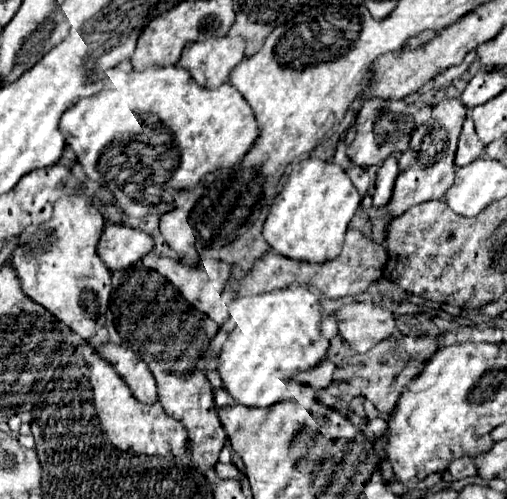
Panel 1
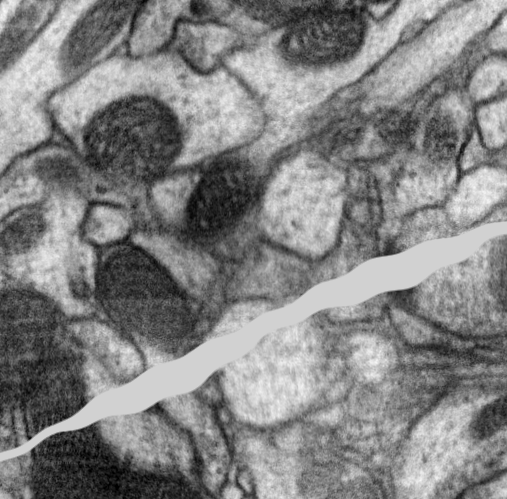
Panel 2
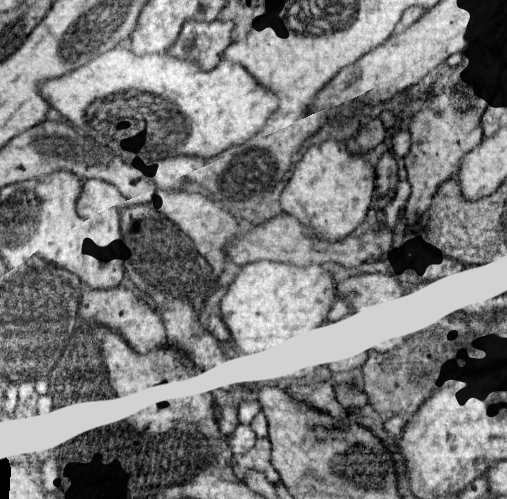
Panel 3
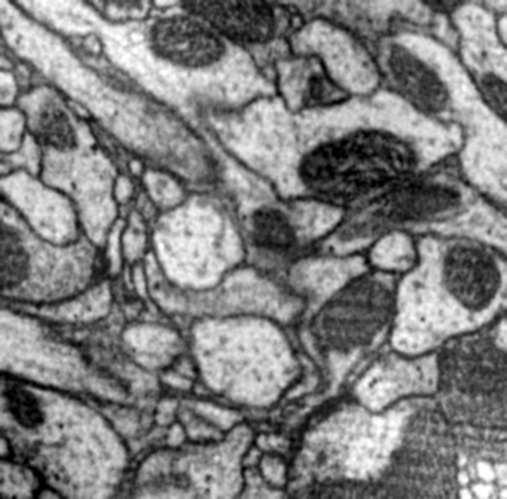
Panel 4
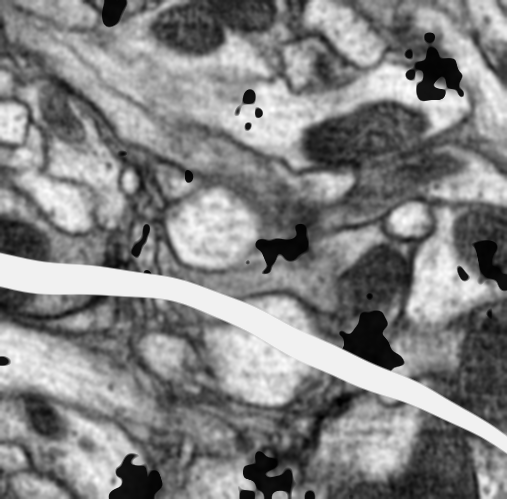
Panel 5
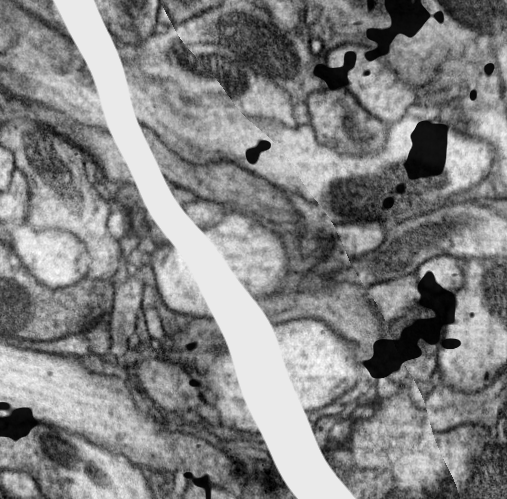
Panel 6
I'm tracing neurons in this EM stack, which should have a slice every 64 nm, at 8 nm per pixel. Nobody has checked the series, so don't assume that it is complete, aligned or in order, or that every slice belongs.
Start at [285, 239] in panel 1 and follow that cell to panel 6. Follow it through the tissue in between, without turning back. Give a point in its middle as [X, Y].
[240, 260]

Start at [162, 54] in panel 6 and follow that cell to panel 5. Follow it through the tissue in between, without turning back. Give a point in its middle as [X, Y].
[184, 38]

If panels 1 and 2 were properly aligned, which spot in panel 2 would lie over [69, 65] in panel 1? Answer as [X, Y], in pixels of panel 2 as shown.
[58, 42]

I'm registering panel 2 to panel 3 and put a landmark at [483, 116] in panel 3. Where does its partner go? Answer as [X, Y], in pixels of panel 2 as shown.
[460, 154]

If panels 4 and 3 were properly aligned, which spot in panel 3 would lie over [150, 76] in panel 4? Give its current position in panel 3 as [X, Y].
[352, 44]

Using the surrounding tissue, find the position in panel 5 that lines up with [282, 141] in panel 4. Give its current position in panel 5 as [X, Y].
[287, 120]

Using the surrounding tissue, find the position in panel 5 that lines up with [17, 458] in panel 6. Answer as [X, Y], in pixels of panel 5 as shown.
[9, 432]

